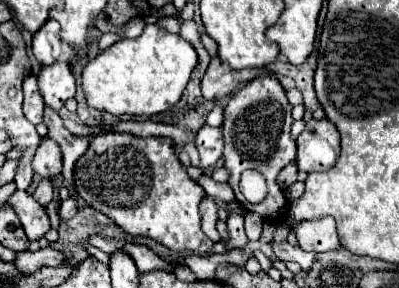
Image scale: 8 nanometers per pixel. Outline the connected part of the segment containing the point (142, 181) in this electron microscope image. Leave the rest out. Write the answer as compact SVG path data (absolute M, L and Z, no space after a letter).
M100 134L90 142L88 152L74 166L74 186L78 196L98 212L112 218L130 236L146 236L174 252L208 252L214 242L200 228L200 202L206 196L204 190L186 174L174 152L170 138L136 138L132 134Z

